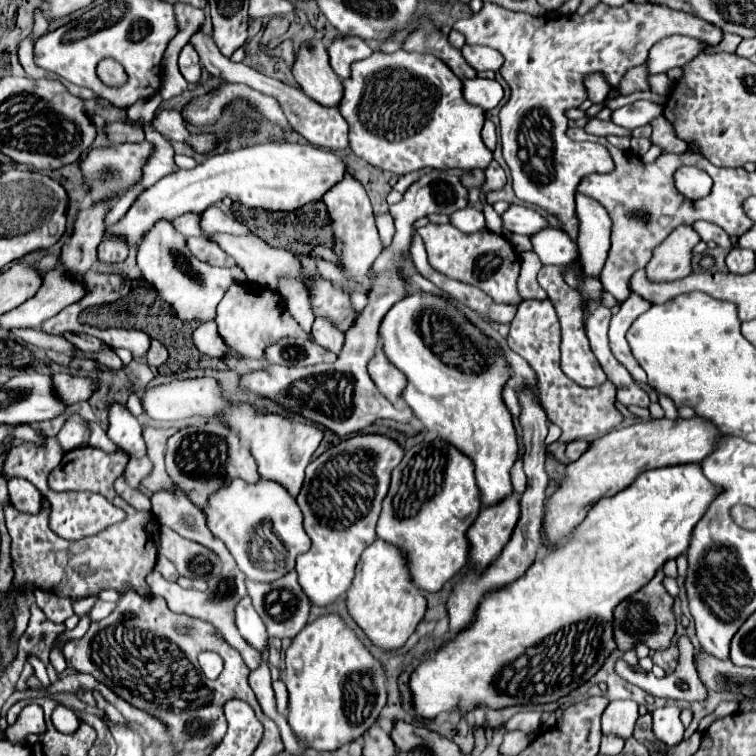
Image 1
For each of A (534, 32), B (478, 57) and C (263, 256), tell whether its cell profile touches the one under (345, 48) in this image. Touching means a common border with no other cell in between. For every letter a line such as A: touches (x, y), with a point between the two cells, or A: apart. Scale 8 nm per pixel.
A: apart
B: apart
C: apart

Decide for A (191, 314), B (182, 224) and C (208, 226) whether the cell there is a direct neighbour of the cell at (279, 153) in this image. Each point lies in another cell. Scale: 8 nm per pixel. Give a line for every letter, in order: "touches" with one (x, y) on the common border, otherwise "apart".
A: touches (152, 225)
B: touches (186, 212)
C: touches (208, 207)

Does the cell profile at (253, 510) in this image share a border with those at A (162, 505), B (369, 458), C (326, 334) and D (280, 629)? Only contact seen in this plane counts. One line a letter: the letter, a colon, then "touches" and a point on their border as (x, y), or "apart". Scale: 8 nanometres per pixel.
A: touches (208, 529)
B: touches (304, 530)
C: apart
D: touches (270, 581)

